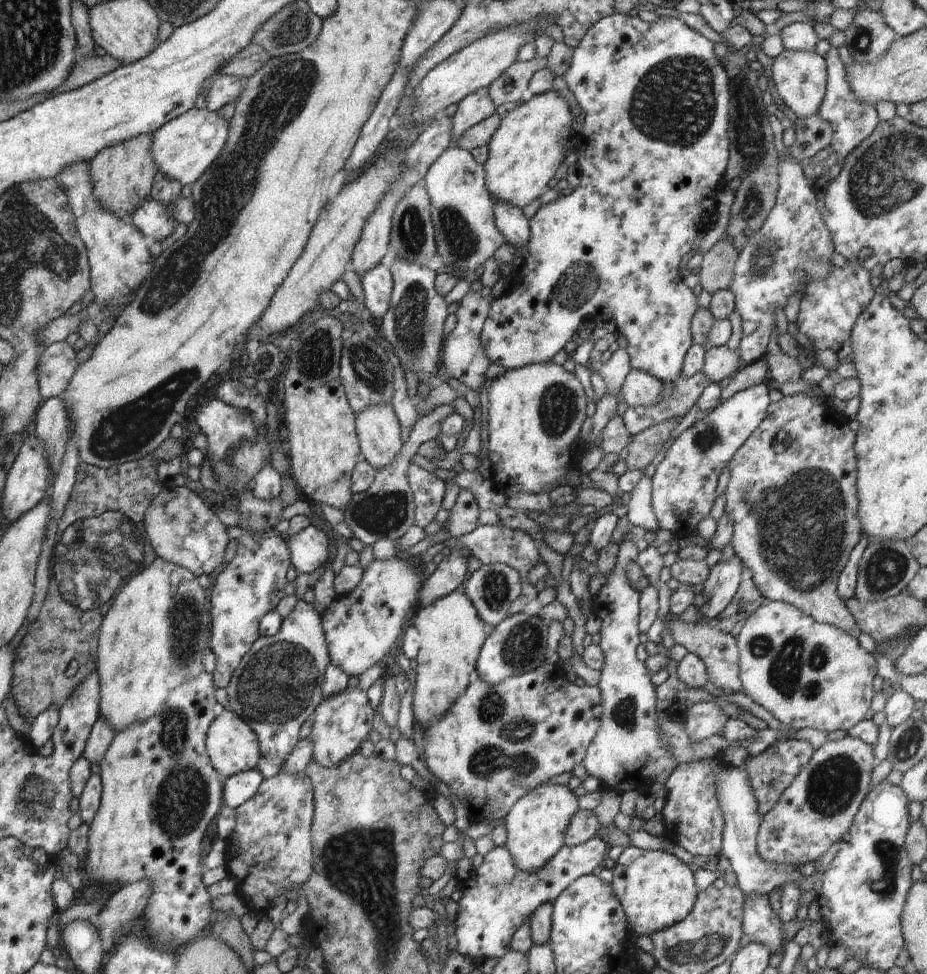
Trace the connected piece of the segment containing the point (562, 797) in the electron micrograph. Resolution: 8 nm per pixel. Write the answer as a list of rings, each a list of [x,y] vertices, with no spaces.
[[[552,778],[548,783],[541,784],[526,793],[504,818],[504,826],[507,830],[505,847],[511,854],[515,866],[520,871],[536,872],[550,860],[565,845],[565,831],[569,827],[571,818],[580,810],[577,797],[566,785],[556,786],[556,780]]]

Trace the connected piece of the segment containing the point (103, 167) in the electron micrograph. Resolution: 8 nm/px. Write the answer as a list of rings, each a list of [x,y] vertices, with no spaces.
[[[140,135],[118,146],[105,148],[90,162],[92,194],[116,218],[129,221],[137,207],[150,198],[154,177],[159,173],[151,157],[151,136]]]

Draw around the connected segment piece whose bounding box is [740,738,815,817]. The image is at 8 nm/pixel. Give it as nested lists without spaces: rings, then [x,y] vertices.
[[[784,739],[774,743],[755,757],[748,756],[741,769],[749,776],[757,800],[757,813],[763,817],[779,801],[780,795],[792,784],[798,773],[810,762],[814,749],[808,741]]]

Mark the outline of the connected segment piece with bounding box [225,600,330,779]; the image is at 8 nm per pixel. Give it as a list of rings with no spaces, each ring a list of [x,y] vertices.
[[[298,601],[275,635],[261,636],[252,643],[225,688],[230,710],[256,733],[261,752],[257,769],[265,779],[283,771],[288,755],[301,739],[300,726],[323,701],[321,688],[330,657],[321,624],[314,605]]]

